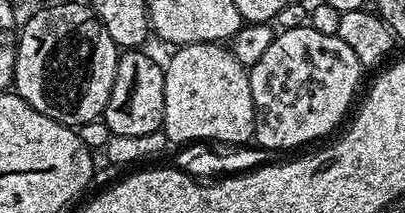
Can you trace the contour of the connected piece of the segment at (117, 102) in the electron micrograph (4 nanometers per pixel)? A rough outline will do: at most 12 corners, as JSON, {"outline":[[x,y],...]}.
{"outline":[[122,52],[103,120],[112,135],[165,123],[165,70]]}

